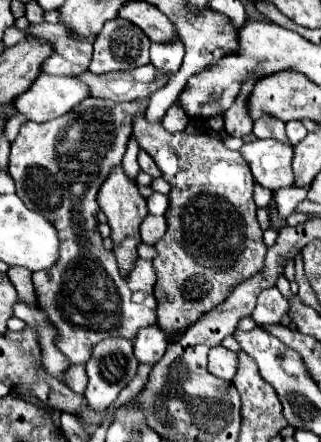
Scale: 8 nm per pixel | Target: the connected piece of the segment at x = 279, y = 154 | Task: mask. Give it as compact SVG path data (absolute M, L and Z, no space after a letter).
M252 140L244 144L238 152L248 162L254 180L260 186L268 190L278 190L294 182L292 146L282 144L278 140Z

